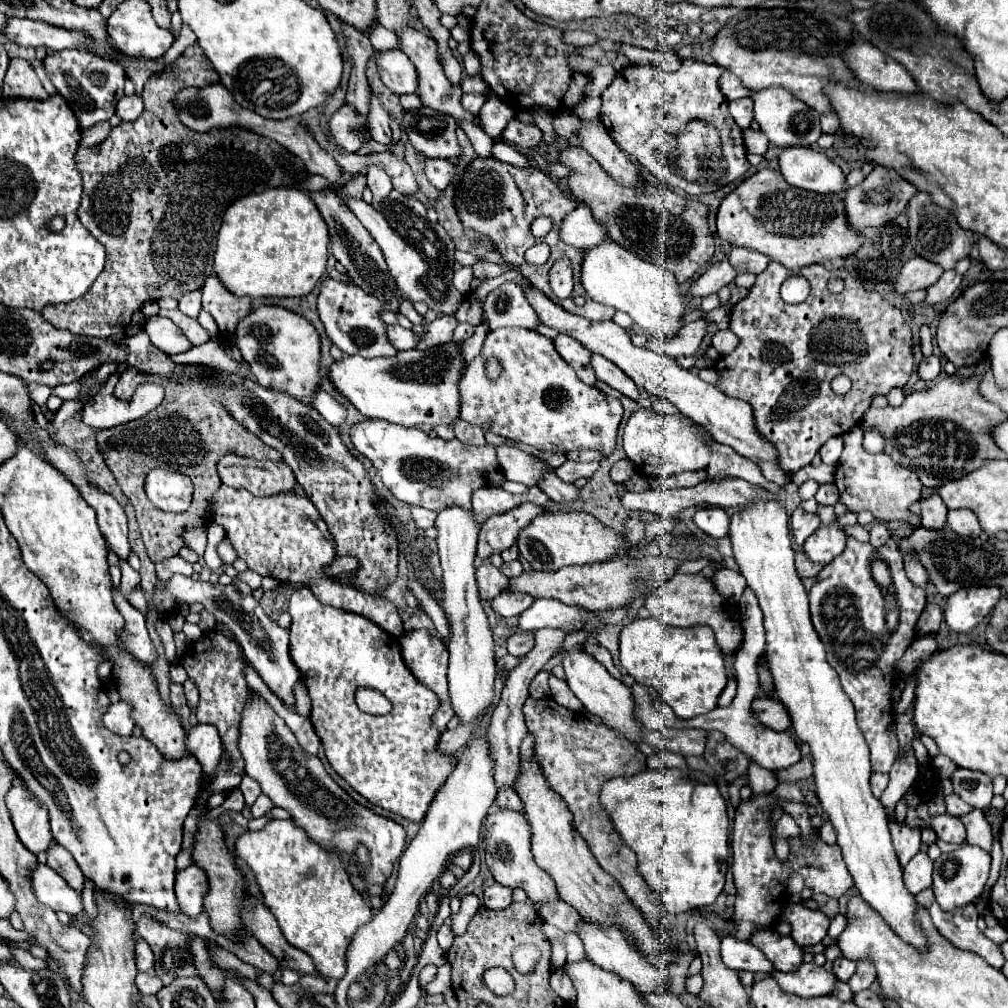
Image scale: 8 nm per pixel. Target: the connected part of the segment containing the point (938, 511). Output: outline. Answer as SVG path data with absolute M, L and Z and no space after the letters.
M932 491L928 497L920 499L920 515L922 527L926 529L940 529L946 525L946 505L938 491Z

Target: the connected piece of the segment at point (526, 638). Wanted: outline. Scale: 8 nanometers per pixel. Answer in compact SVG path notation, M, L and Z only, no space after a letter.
M526 631L510 635L506 641L506 649L514 657L524 657L532 645L534 645L534 633L526 633Z

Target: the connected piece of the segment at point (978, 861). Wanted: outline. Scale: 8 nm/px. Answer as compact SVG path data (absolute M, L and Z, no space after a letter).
M966 845L954 853L942 853L934 861L934 875L932 875L934 877L932 891L934 891L936 903L942 907L942 911L948 911L948 913L960 907L966 907L970 903L976 903L988 879L988 871L990 871L990 855L980 847Z

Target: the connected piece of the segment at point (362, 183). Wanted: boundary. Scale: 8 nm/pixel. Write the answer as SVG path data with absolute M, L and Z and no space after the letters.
M358 173L356 177L350 179L350 183L346 185L346 191L338 193L340 199L344 199L344 195L354 195L354 197L362 197L362 191L366 189L366 175Z

